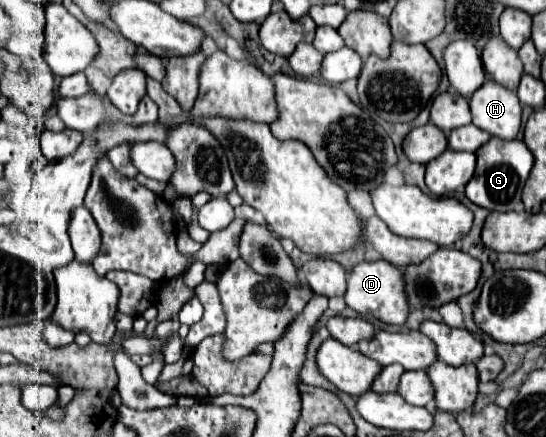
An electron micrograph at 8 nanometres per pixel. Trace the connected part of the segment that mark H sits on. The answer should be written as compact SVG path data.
M485 81L471 97L473 125L501 139L515 139L521 129L521 103L515 91Z

